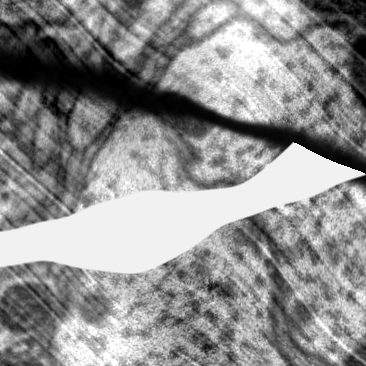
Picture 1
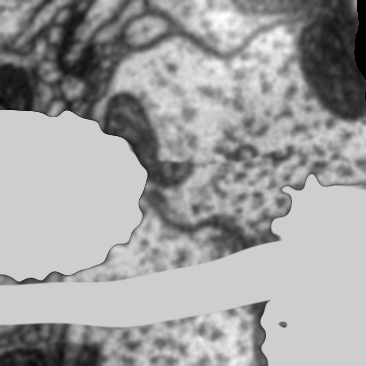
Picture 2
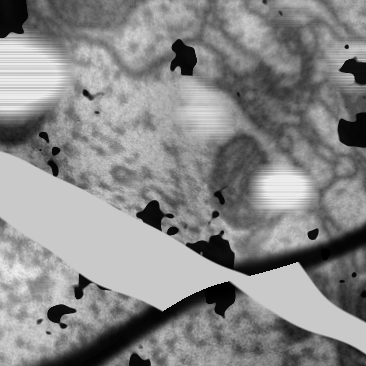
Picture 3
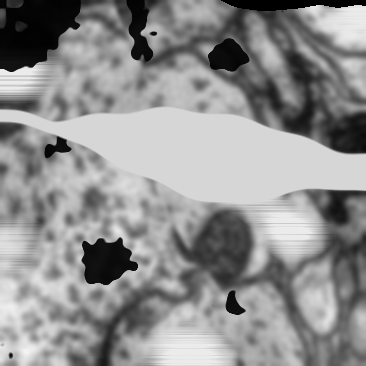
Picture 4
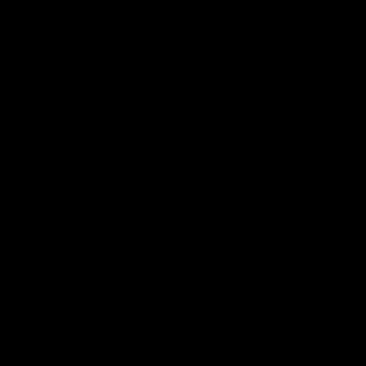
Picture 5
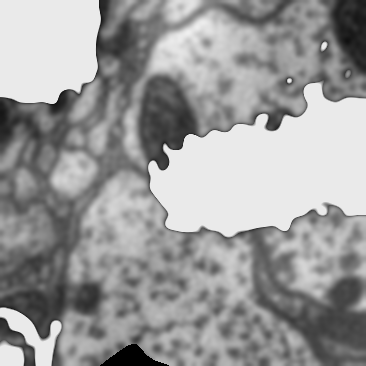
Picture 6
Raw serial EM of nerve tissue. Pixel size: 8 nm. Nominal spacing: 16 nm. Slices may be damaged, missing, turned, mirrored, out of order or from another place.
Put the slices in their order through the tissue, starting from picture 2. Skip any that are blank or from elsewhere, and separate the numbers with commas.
2, 6, 3, 1, 4

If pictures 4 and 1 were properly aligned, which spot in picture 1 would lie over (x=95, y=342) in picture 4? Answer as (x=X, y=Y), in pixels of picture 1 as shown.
(x=288, y=278)

